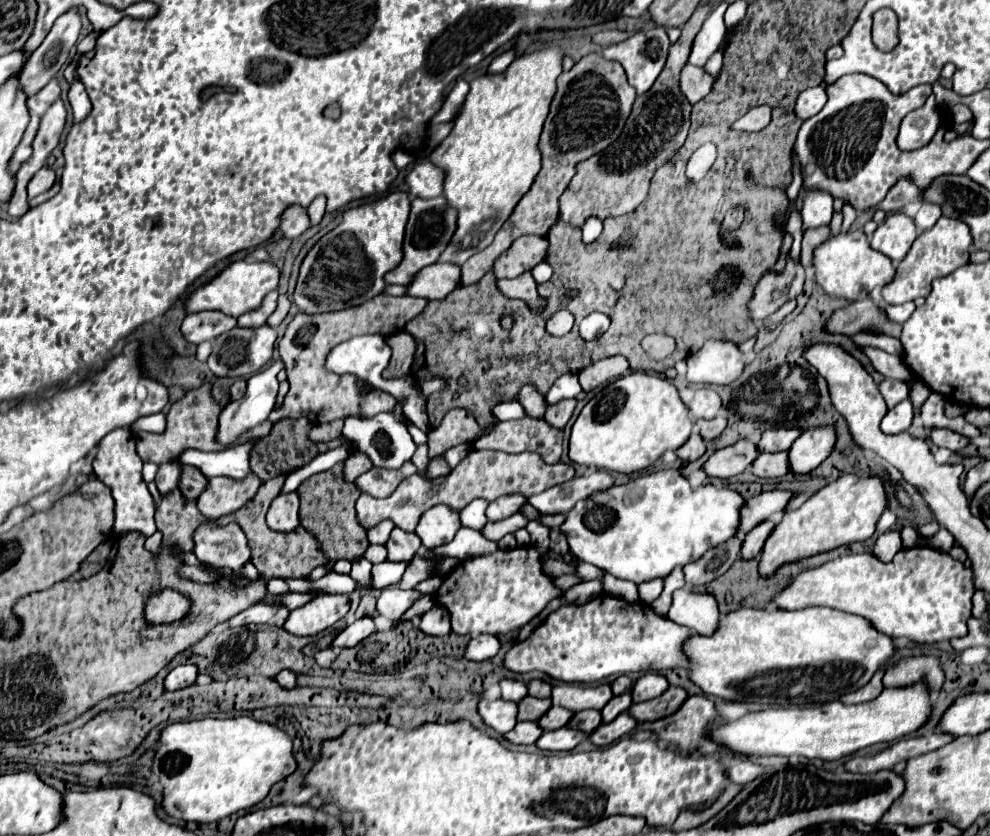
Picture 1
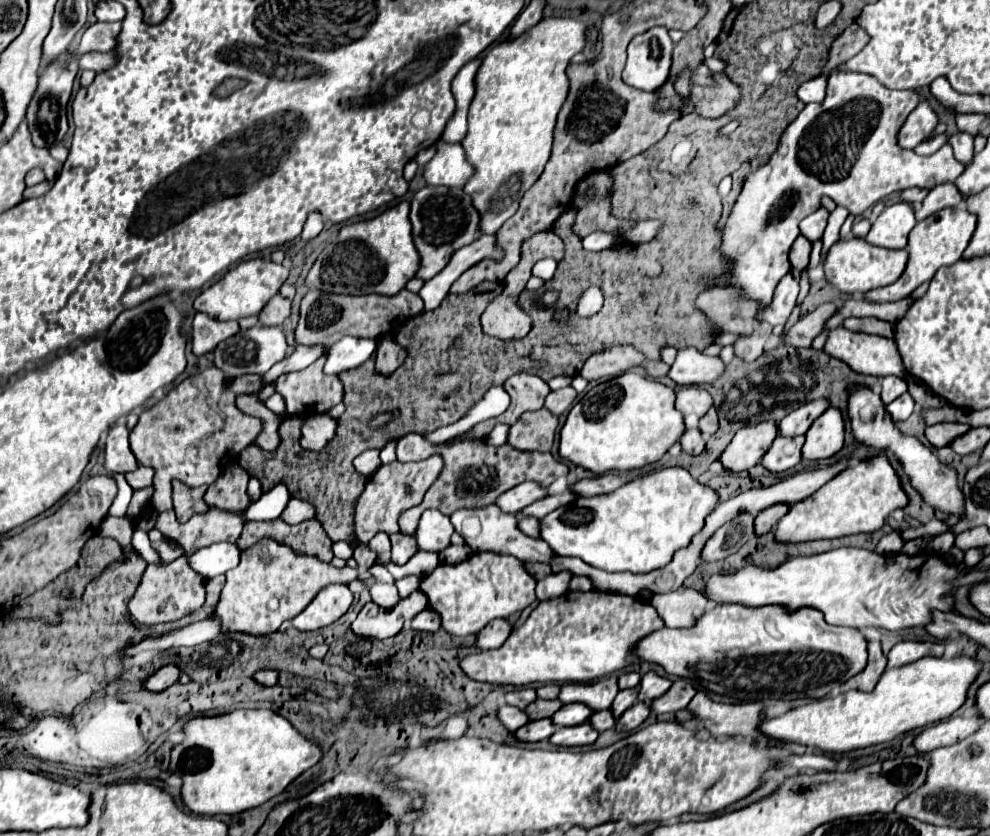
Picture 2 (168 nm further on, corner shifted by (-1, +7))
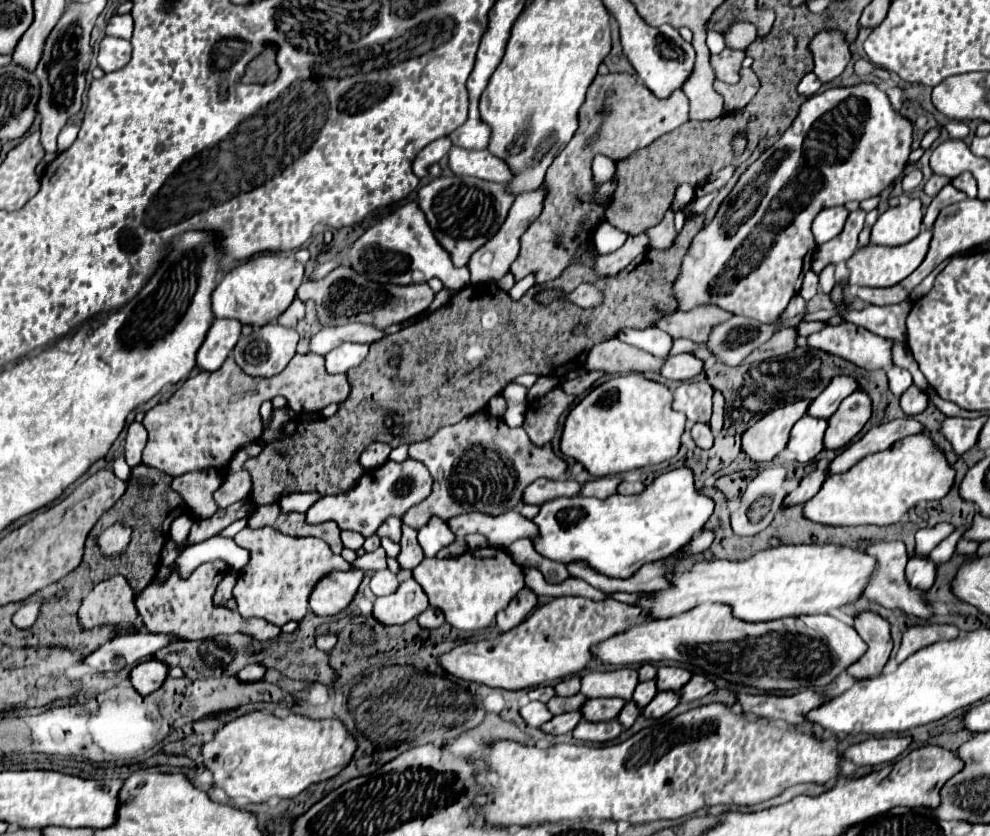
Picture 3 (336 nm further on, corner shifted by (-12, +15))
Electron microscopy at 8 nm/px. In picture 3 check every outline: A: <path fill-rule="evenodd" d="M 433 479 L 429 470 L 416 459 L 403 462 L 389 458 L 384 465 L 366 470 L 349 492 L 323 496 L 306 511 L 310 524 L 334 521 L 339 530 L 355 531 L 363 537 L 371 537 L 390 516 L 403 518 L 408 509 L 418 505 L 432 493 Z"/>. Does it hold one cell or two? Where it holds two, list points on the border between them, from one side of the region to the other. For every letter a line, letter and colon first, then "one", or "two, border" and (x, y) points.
A: one

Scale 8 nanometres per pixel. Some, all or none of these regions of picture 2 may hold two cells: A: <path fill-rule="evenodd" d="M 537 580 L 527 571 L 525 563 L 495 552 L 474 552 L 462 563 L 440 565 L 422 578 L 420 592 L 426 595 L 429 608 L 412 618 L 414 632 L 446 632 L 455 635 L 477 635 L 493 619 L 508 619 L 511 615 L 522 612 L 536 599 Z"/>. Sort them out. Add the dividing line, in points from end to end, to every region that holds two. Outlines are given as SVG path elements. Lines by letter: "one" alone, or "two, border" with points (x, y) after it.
A: two, border (428, 608), (434, 610), (440, 617), (441, 630)

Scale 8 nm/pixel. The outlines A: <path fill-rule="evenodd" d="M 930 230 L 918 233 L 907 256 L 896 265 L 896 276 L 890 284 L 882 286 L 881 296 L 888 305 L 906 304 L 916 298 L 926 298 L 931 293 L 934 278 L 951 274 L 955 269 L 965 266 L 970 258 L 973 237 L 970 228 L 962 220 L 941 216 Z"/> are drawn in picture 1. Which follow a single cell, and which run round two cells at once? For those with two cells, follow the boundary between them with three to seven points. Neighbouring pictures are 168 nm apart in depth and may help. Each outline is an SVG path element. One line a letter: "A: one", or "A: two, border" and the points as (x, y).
A: one

